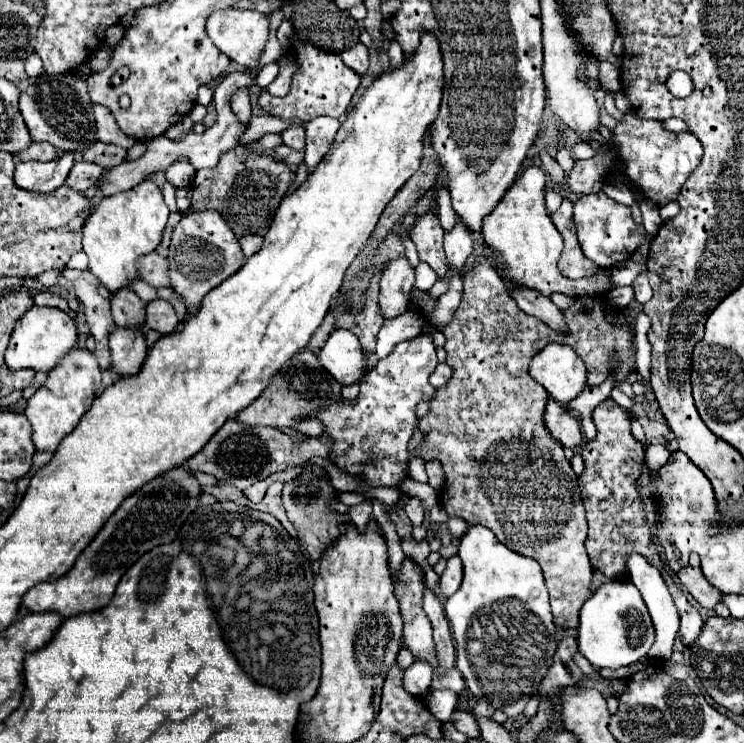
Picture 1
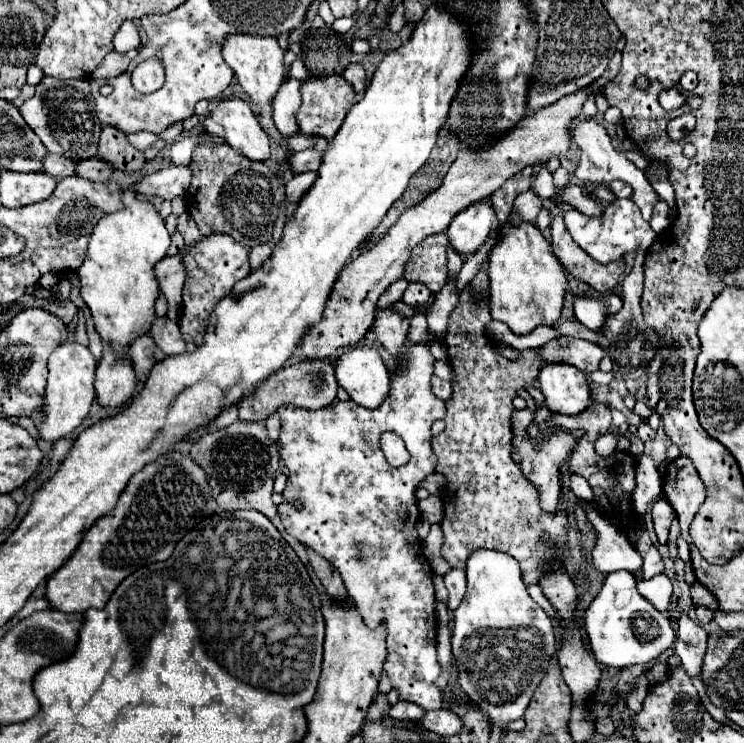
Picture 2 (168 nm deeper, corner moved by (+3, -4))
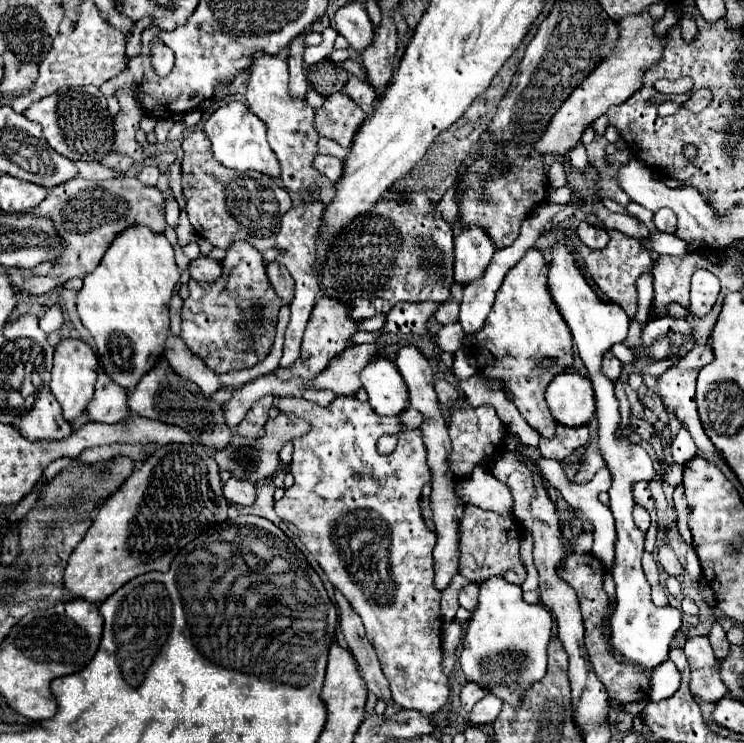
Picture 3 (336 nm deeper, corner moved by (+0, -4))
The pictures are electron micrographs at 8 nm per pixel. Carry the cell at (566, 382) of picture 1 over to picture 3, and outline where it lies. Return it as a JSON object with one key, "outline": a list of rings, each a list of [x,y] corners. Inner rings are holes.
{"outline":[[[575,371],[559,373],[545,393],[557,423],[567,427],[587,425],[595,417],[595,393],[591,381]]]}

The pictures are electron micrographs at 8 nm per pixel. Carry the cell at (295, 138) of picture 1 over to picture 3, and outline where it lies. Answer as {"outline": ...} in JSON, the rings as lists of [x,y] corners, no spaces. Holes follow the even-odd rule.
{"outline":[[[299,35],[289,47],[289,91],[293,99],[305,99],[307,95],[307,77],[303,69],[303,51],[305,51],[305,35]]]}

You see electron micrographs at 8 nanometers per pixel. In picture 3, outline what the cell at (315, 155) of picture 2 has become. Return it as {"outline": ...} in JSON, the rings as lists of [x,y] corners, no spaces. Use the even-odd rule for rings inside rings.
{"outline":[[[317,155],[313,159],[313,167],[327,179],[331,181],[337,181],[341,177],[341,169],[343,169],[343,163],[341,159],[337,157],[327,157],[327,155]]]}

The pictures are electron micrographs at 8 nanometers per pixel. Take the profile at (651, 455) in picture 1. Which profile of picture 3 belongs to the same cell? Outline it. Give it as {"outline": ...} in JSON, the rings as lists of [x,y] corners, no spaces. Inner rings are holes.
{"outline":[[[635,505],[633,507],[633,519],[635,519],[635,525],[645,533],[649,529],[649,523],[651,523],[651,517],[649,517],[649,511],[643,507],[643,505]]]}

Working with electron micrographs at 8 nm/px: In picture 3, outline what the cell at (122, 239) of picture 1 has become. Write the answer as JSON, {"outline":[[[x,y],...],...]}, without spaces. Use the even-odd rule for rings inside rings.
{"outline":[[[135,225],[121,231],[105,251],[97,269],[83,277],[83,289],[77,295],[81,323],[93,335],[107,375],[129,391],[155,365],[157,355],[163,353],[169,335],[167,305],[179,275],[173,247],[165,233]]]}

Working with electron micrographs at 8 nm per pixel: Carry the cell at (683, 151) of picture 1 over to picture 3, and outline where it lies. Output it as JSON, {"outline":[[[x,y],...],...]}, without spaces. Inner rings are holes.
{"outline":[[[657,211],[655,217],[653,217],[653,223],[663,233],[675,233],[677,219],[675,219],[675,213],[673,211]]]}

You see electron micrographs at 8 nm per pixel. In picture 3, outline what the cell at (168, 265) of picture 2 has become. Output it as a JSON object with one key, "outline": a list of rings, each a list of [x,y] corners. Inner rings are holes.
{"outline":[[[199,257],[189,263],[189,275],[195,281],[215,281],[221,275],[221,265],[215,259],[209,257]]]}

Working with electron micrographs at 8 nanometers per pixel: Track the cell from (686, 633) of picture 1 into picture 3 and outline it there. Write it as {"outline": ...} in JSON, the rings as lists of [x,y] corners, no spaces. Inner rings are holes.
{"outline":[[[699,635],[687,639],[683,647],[691,667],[691,693],[705,701],[717,703],[725,697],[727,687],[719,677],[719,661],[713,655],[709,639]]]}

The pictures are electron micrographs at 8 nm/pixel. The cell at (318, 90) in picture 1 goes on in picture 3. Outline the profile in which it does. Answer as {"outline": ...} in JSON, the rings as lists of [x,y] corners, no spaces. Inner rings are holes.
{"outline":[[[345,93],[329,95],[321,109],[315,113],[315,131],[321,137],[329,137],[337,141],[341,147],[349,149],[351,139],[365,119],[365,111],[351,99],[347,99]]]}

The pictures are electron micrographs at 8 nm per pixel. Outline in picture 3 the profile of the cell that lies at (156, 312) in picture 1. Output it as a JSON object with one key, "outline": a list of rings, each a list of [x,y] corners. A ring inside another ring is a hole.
{"outline":[[[169,335],[167,343],[165,343],[165,359],[169,361],[169,365],[183,377],[187,377],[189,381],[197,383],[199,389],[209,397],[211,393],[215,393],[221,383],[217,373],[213,373],[191,349],[185,347],[181,337]]]}

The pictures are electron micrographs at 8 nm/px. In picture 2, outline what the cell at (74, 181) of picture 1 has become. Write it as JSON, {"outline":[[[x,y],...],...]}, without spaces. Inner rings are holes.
{"outline":[[[84,159],[78,163],[78,177],[92,181],[108,181],[114,173],[114,167],[102,159]]]}

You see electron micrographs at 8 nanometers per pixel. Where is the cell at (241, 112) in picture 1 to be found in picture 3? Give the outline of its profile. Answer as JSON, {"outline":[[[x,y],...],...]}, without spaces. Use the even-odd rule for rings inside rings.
{"outline":[[[229,101],[227,105],[215,109],[211,113],[211,117],[205,121],[203,129],[205,129],[205,133],[209,135],[209,139],[213,143],[215,159],[219,163],[223,163],[225,167],[239,169],[239,171],[255,169],[255,171],[261,171],[261,173],[271,175],[271,177],[279,175],[279,163],[275,159],[275,153],[271,151],[271,147],[267,143],[265,123],[259,121],[259,117],[253,115],[245,107],[245,103],[241,103],[241,101]]]}

